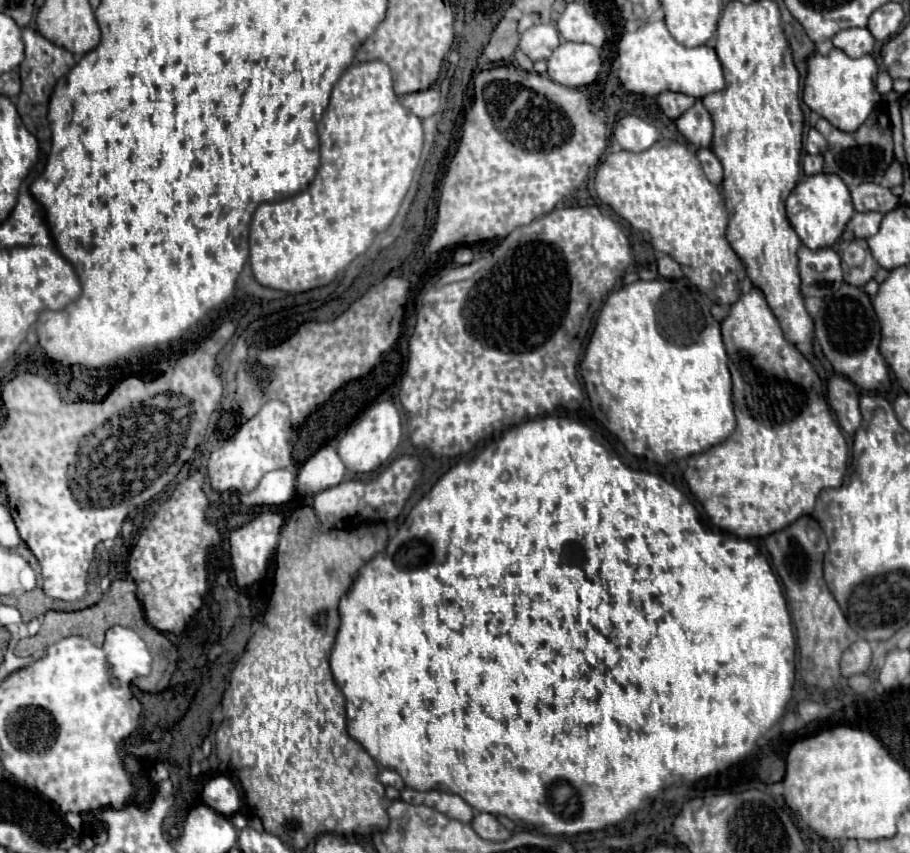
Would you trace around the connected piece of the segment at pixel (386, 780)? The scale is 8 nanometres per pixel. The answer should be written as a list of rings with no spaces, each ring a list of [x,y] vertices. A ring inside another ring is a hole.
[[[383,768],[383,770],[381,770],[379,780],[381,780],[385,786],[395,786],[397,790],[403,790],[403,788],[405,788],[405,784],[403,784],[401,776],[399,776],[397,772],[393,772],[393,770],[387,770],[387,768]]]

